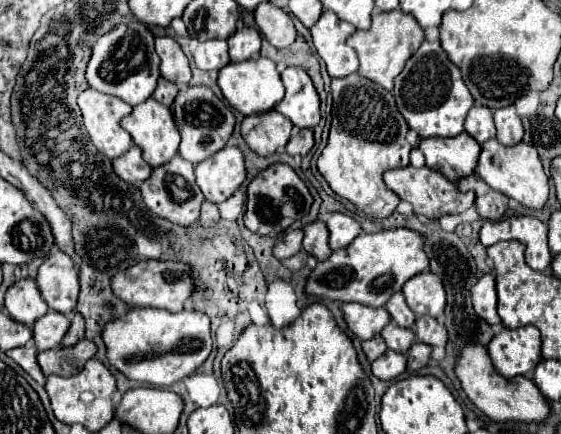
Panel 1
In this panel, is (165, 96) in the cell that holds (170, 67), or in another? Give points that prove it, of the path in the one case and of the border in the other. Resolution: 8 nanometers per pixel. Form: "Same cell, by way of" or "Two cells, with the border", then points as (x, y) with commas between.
Two cells, with the border (161, 77), (166, 78), (167, 80), (169, 80), (169, 82), (173, 82), (173, 84), (177, 84), (177, 86), (180, 87)

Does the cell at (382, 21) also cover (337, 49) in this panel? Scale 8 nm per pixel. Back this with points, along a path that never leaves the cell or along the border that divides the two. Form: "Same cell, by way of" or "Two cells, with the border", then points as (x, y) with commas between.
Two cells, with the border (356, 30), (356, 32), (352, 36), (349, 36), (347, 43), (350, 47), (353, 47), (357, 51), (360, 62), (360, 68), (358, 73)

